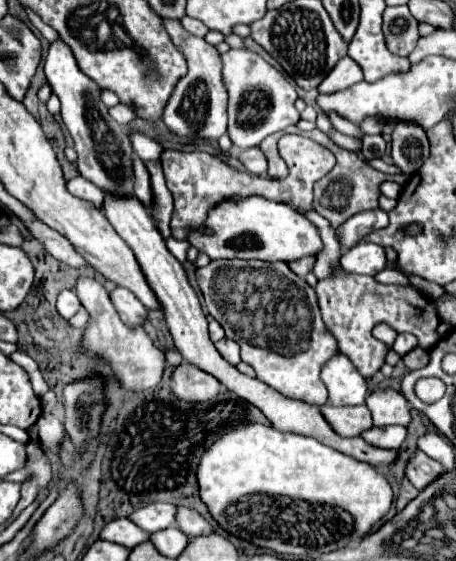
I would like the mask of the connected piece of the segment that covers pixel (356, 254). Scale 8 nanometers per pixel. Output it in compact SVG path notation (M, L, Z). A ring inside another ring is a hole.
M361 242L359 246L353 246L351 250L347 250L341 260L339 260L341 268L353 274L367 274L367 276L375 276L377 272L381 272L387 266L387 258L385 258L385 248L379 244L369 244L369 242Z

